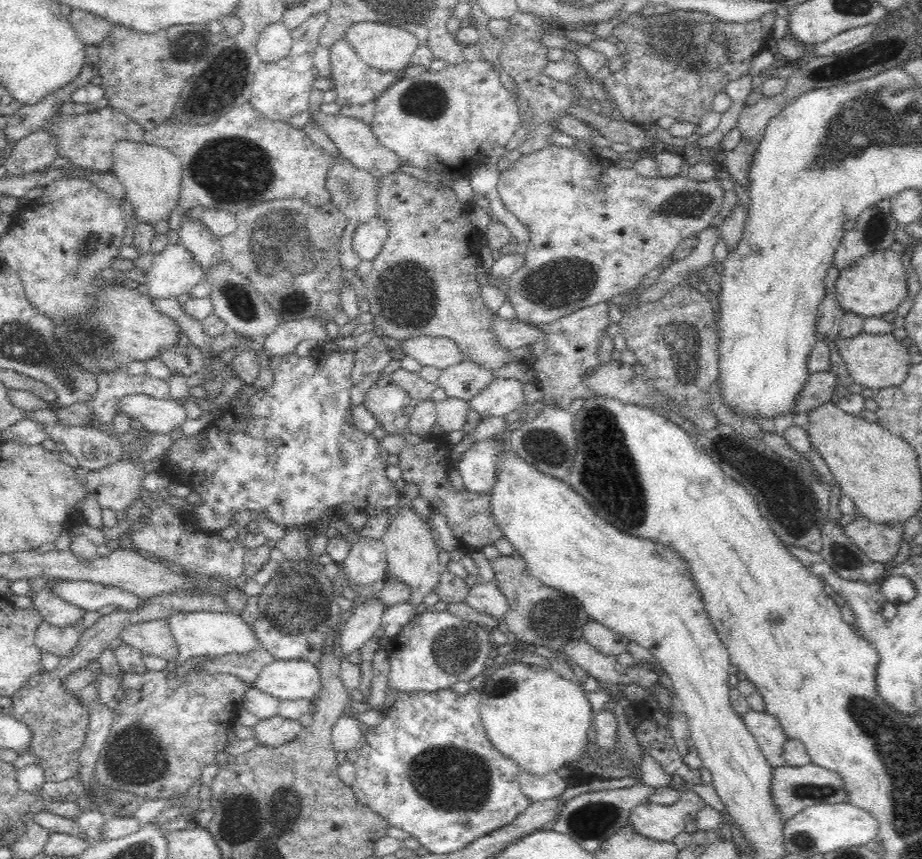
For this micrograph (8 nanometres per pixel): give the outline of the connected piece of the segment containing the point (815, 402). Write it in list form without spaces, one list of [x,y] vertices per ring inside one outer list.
[[[830,369],[810,374],[796,397],[793,413],[806,412],[808,414],[821,404],[826,404],[835,393],[834,386],[836,386],[836,375]]]

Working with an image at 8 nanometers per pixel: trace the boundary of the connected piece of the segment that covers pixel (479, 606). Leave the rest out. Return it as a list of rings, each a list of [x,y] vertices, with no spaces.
[[[495,580],[481,581],[470,587],[465,601],[476,612],[488,614],[498,622],[502,622],[509,607],[506,597],[498,590]]]

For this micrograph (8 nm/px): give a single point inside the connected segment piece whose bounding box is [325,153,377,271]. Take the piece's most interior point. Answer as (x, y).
(354, 190)

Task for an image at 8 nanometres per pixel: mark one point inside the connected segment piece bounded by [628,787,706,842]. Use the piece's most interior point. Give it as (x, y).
(662, 823)

